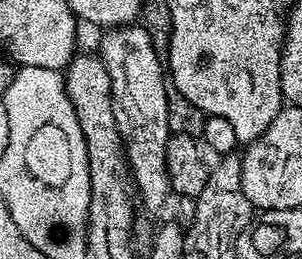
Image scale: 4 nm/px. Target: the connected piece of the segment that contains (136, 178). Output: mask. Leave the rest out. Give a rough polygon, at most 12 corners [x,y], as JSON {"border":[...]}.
{"border":[[144,27],[110,28],[97,53],[140,202],[157,211],[169,89]]}

